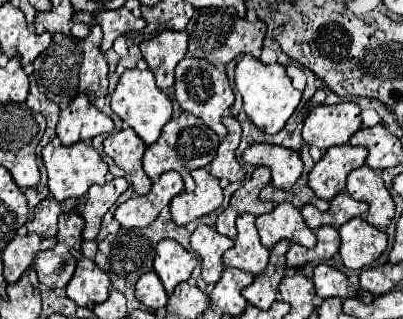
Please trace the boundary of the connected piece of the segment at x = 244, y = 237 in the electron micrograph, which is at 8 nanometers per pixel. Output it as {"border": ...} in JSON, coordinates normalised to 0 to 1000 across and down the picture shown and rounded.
{"border":[[[600,671],[596,683],[586,683],[591,740],[581,771],[556,796],[556,828],[640,865],[655,853],[670,790],[650,771],[630,690],[635,677],[625,671]]]}

